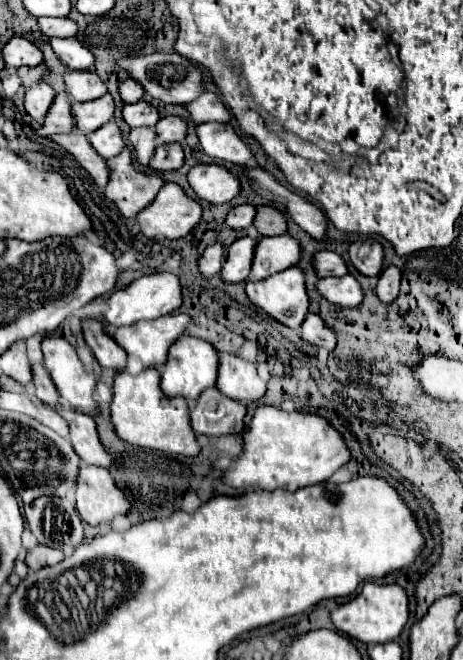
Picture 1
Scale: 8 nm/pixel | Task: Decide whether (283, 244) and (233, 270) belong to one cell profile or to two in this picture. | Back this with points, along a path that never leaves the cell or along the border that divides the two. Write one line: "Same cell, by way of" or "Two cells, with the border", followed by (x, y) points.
Two cells, with the border (249, 278), (251, 264), (254, 260), (255, 244), (258, 244), (258, 241), (261, 239), (261, 236)

